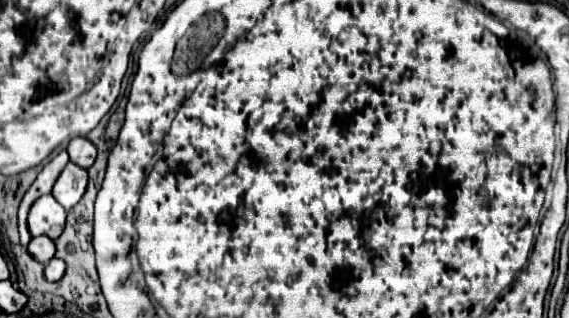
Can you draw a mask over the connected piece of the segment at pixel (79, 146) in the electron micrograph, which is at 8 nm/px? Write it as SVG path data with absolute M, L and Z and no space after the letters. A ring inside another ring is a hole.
M84 137L72 139L68 143L66 151L70 155L70 161L76 163L78 167L82 167L82 169L88 169L94 163L94 159L96 159L96 147L88 139L84 139Z

